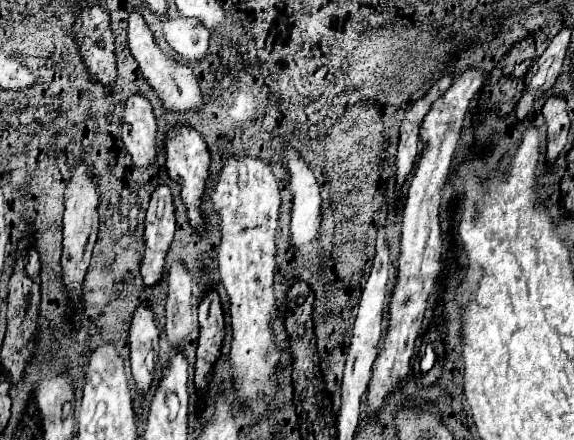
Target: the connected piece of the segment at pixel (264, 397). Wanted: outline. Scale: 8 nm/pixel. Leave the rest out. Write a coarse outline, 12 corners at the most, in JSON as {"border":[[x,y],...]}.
{"border":[[227,157],[211,203],[239,397],[261,417],[279,351],[279,187]]}

